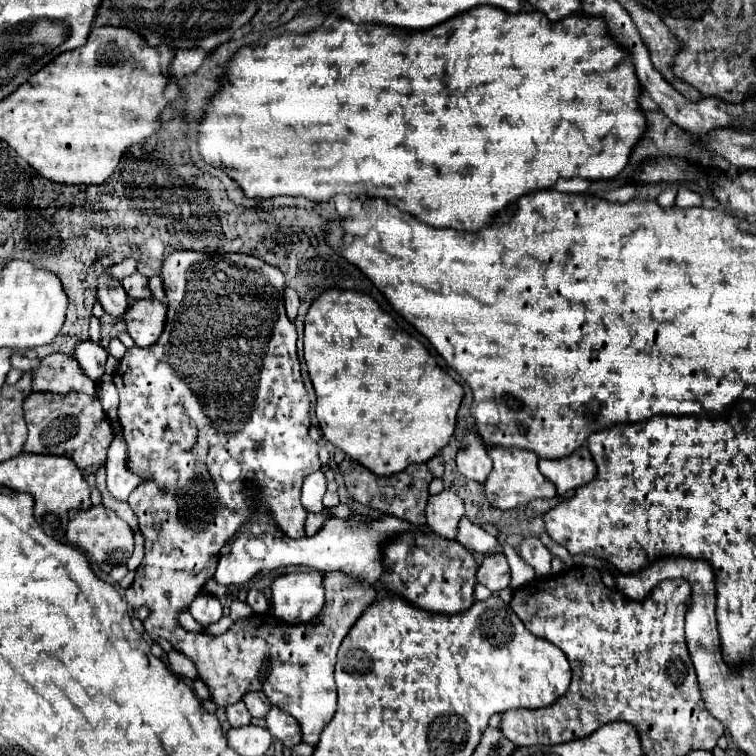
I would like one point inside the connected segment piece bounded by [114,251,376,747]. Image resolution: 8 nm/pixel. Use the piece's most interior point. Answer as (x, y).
(213, 386)

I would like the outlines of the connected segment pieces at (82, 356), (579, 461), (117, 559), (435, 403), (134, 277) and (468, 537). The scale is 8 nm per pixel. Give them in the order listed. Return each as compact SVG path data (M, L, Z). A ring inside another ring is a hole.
M88 339L88 341L76 343L74 359L78 361L82 373L96 381L96 379L104 373L104 363L106 363L106 359L108 359L108 353L106 353L106 349L104 349L102 345L92 343L92 341Z
M588 447L574 451L570 457L562 457L562 461L540 459L538 467L540 467L540 473L556 485L558 495L578 489L580 485L596 477L596 465L594 465L594 459L590 457Z
M96 505L86 511L70 511L66 539L70 545L82 549L98 565L126 565L134 551L134 531L126 521L122 521L112 509L106 509L104 505Z
M330 289L308 309L304 319L304 359L316 391L316 417L324 437L350 459L362 463L380 477L398 473L412 463L432 459L452 437L462 387L444 373L426 347L394 325L378 303L362 291Z
M138 271L132 273L130 277L124 277L124 279L122 279L122 287L126 289L128 297L134 299L134 301L136 301L136 299L150 299L150 297L152 297L152 293L150 293L150 289L148 289L148 277L140 275Z
M464 517L460 521L456 541L460 541L466 549L476 551L480 555L490 555L490 553L494 553L494 551L500 549L498 539L494 539L490 533L482 531L476 523L472 523L470 519L464 519Z

